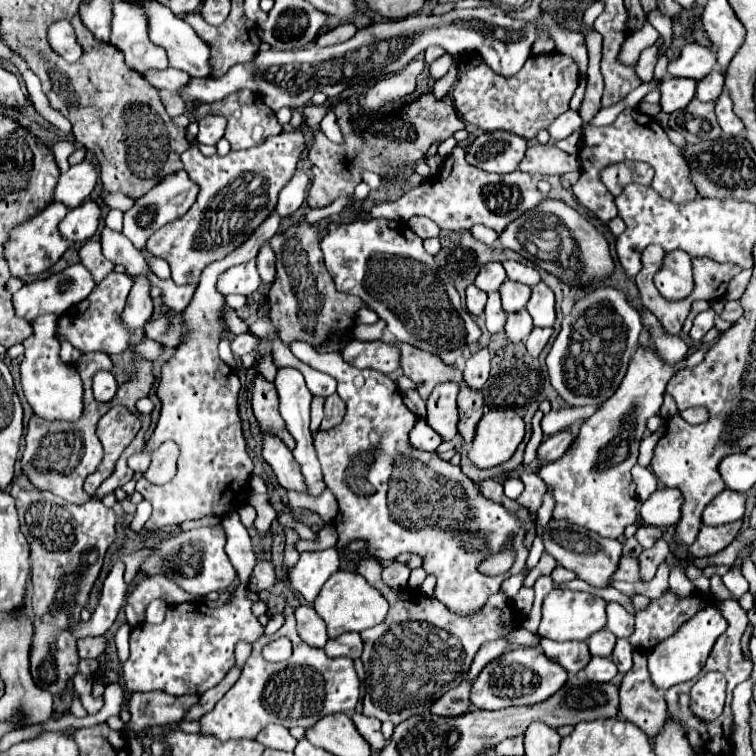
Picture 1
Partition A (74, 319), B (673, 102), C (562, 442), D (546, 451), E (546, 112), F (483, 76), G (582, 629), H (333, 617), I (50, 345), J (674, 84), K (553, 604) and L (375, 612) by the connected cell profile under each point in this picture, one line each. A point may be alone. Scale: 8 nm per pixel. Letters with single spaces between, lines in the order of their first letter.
A
B J
C D
E F
G K
H L
I

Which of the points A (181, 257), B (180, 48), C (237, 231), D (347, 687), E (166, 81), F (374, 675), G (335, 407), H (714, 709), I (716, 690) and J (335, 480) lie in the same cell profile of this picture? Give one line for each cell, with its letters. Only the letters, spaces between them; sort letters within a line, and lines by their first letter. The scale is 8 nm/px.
A C
B
D
E
F
G
H I
J

